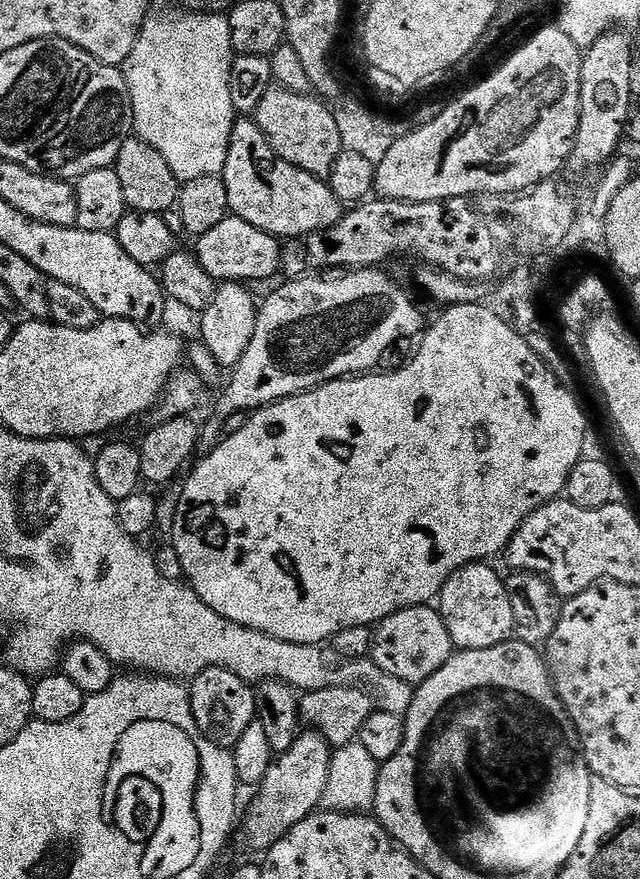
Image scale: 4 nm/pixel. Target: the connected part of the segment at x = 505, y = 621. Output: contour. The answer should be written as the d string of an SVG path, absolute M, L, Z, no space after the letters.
M473 558L454 566L446 578L442 578L442 586L438 586L434 597L434 607L442 626L446 630L449 641L456 646L482 646L491 640L503 641L503 636L513 631L512 607L510 594L504 585L504 573L495 568L488 558Z

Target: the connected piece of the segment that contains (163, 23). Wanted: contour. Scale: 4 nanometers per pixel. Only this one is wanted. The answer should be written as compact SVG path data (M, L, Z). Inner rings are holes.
M196 8L185 20L180 20L176 12L164 12L156 21L149 23L144 31L140 33L137 40L132 41L130 54L123 57L122 67L126 74L126 82L130 82L130 94L134 94L134 106L136 107L136 131L135 135L141 140L150 142L150 146L157 148L170 162L174 174L178 174L181 182L187 182L194 178L202 178L202 174L223 173L224 163L228 157L228 147L230 146L230 132L232 123L238 111L232 93L232 68L236 64L238 55L238 45L236 42L236 22L234 12L228 8Z

